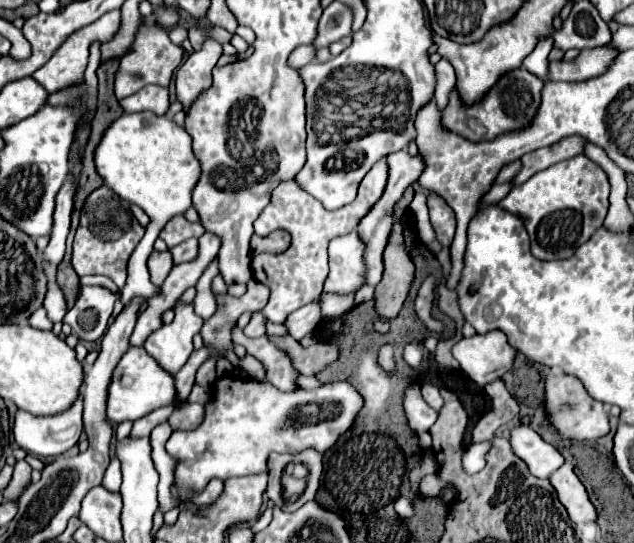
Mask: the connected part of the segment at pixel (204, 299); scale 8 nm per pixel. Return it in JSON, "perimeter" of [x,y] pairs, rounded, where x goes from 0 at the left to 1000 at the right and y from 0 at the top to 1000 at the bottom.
{"perimeter":[[[342,481],[330,488],[330,495],[320,503],[320,510],[311,517],[311,543],[308,543],[308,576],[320,587],[330,587],[342,573],[342,554],[333,540],[333,514],[345,503]]]}

